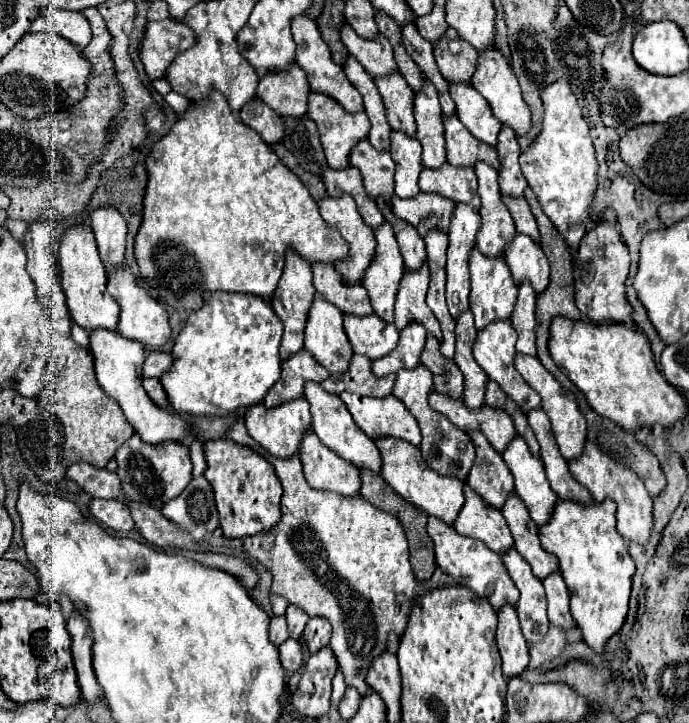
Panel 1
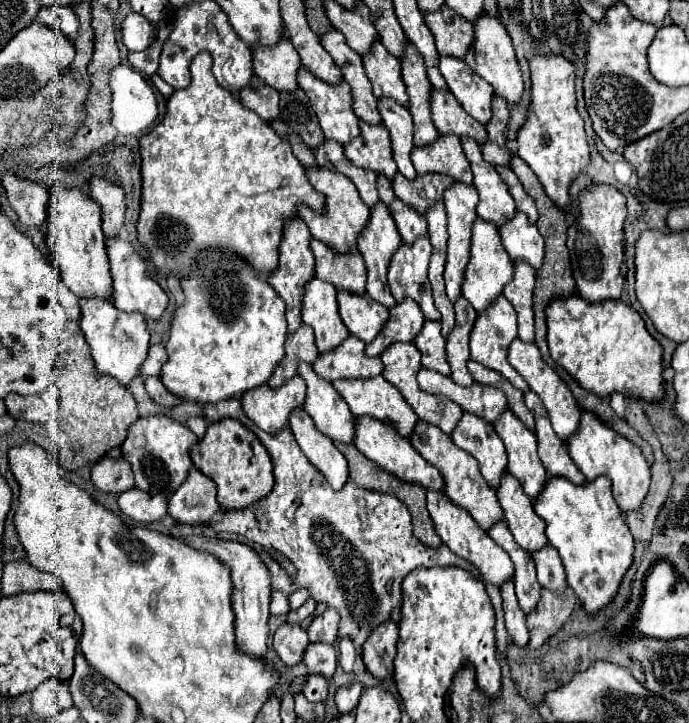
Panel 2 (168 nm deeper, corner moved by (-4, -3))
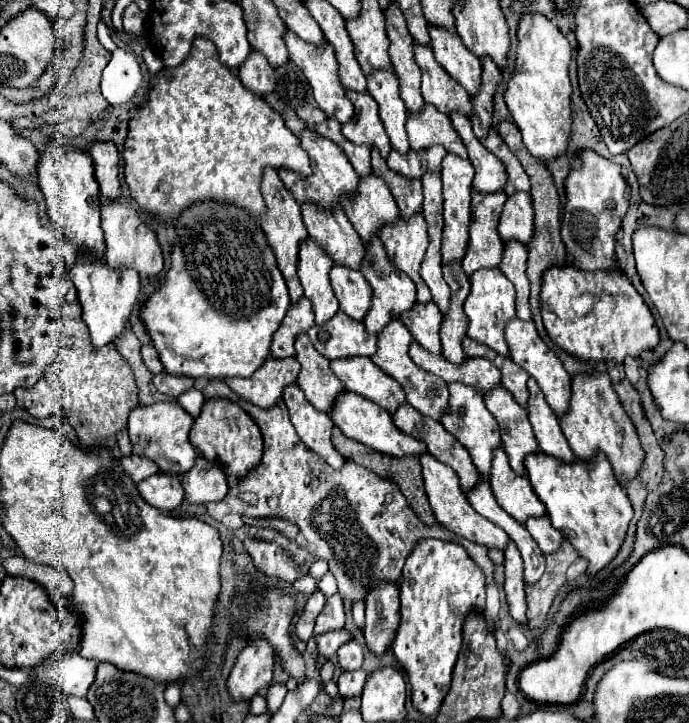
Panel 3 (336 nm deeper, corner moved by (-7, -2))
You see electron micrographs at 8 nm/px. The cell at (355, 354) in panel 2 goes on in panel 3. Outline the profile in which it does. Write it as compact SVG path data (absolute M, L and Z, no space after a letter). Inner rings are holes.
M338 312L326 326L310 328L308 338L328 360L376 354L374 334L368 334L362 322L356 322L342 312Z

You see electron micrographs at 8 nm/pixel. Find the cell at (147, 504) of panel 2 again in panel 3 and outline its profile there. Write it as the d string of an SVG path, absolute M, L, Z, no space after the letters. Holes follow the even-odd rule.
M154 474L138 484L138 492L144 498L144 502L162 512L176 510L184 500L184 488L178 476Z

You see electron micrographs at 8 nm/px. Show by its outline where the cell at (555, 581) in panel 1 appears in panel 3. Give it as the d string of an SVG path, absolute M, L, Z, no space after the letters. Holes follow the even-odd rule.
M530 518L526 524L526 530L538 542L544 556L560 550L560 542L564 542L564 536L556 528L552 528L548 518Z

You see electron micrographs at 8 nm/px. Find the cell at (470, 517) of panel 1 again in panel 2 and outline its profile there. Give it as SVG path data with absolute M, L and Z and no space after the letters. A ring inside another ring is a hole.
M417 421L415 427L413 427L413 435L409 437L409 443L429 461L433 463L439 471L441 471L441 477L445 481L445 493L449 495L449 499L453 499L453 503L461 505L461 509L469 511L473 515L473 519L485 529L489 531L489 527L493 525L493 521L499 521L503 519L503 511L501 511L501 505L497 501L497 495L495 495L495 489L489 487L485 483L485 479L481 477L479 473L479 465L477 461L461 451L459 447L455 447L455 443L451 441L449 435L445 435L439 427L435 425L429 425L425 421Z

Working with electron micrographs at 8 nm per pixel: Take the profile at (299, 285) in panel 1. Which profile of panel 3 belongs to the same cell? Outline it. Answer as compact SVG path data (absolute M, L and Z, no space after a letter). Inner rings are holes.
M268 168L264 170L264 178L262 178L262 196L266 202L266 214L262 218L262 230L268 238L268 244L276 256L276 264L278 270L282 270L282 276L286 280L286 286L290 290L290 300L292 304L296 304L302 298L302 286L296 274L298 268L298 248L302 246L302 242L308 238L308 232L304 230L304 222L302 222L302 212L300 206L296 204L296 200L292 198L292 194L284 188L284 184L278 178L278 172Z

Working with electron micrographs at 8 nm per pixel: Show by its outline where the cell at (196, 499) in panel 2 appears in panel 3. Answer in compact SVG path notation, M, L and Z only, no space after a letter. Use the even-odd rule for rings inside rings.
M202 456L196 458L196 464L190 472L184 474L184 500L190 504L208 504L220 502L228 492L228 482L224 472L218 466L212 466Z

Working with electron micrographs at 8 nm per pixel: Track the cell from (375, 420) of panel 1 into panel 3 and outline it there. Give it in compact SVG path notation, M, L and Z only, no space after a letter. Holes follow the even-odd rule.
M344 358L330 362L330 366L348 392L362 394L390 414L406 402L402 386L384 374L384 370L380 370L370 358Z

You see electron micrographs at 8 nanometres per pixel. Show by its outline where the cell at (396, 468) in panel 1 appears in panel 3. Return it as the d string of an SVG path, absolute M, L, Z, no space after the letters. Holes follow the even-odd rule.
M344 392L334 408L332 408L332 420L334 424L352 440L380 452L380 454L388 454L392 458L406 458L406 456L420 456L424 452L428 452L428 448L424 446L424 442L412 438L412 436L406 436L404 432L396 430L396 424L392 422L392 416L382 410L380 406L376 406L374 402L370 402L368 398L364 396L358 396L358 394L352 394L352 392Z

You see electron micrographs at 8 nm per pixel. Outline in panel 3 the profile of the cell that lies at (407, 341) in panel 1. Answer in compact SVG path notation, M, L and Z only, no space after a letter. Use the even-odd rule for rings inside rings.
M372 240L370 242L372 246L366 248L366 256L362 260L362 274L368 278L372 290L374 290L374 298L372 298L372 308L368 310L366 318L364 318L364 326L368 332L372 334L378 334L380 330L384 330L384 326L392 320L400 320L400 314L402 312L408 312L412 310L412 306L416 304L416 286L414 282L400 270L396 270L386 254L384 254L384 246L380 240Z

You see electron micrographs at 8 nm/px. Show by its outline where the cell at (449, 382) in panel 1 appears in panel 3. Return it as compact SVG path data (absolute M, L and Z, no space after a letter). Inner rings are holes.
M434 302L430 304L416 304L410 312L402 314L400 318L406 328L412 332L414 340L424 346L424 350L440 356L442 346L440 346L440 322L444 320L438 306Z

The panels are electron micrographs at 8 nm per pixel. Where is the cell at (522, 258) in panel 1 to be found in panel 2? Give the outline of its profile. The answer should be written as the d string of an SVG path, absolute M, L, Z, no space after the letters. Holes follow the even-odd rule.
M517 211L513 219L499 227L499 235L505 251L511 259L525 259L533 269L543 263L543 237L535 223L523 211Z

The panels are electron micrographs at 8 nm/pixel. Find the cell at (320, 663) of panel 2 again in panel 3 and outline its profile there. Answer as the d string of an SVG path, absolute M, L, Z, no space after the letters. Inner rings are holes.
M354 640L346 642L336 652L336 658L338 658L338 666L342 670L358 670L362 666L362 648Z

